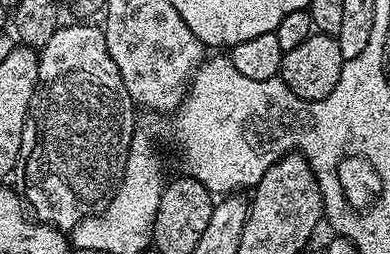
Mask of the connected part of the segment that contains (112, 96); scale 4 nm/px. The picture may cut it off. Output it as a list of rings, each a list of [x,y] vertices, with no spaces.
[[[95,23],[79,24],[83,25],[60,24],[59,29],[53,35],[53,39],[49,39],[49,43],[45,43],[39,53],[39,82],[27,112],[27,126],[21,139],[21,151],[17,166],[17,178],[19,177],[20,185],[18,188],[21,190],[21,196],[29,206],[30,212],[43,224],[64,231],[70,231],[73,227],[77,227],[77,223],[81,223],[81,219],[105,211],[105,207],[109,207],[113,195],[119,190],[119,184],[127,166],[127,156],[131,150],[131,143],[137,136],[137,130],[135,130],[137,106],[135,100],[129,95],[129,91],[125,91],[125,79],[121,79],[121,71],[117,71],[117,63],[113,63],[113,55],[109,53],[109,47],[105,43],[103,29],[100,26],[91,25]]]

